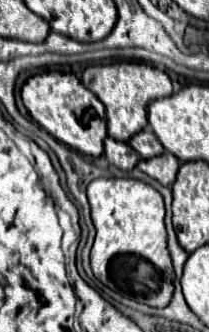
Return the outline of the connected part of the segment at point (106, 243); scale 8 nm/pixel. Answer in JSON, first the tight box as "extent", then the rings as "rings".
{"extent":[87,178,173,308],"rings":[[[97,178],[87,186],[87,198],[91,204],[91,218],[97,230],[93,248],[91,248],[91,268],[95,278],[107,288],[129,296],[141,304],[163,308],[169,304],[173,294],[173,266],[167,252],[167,234],[165,234],[165,206],[161,194],[133,178]]]}

